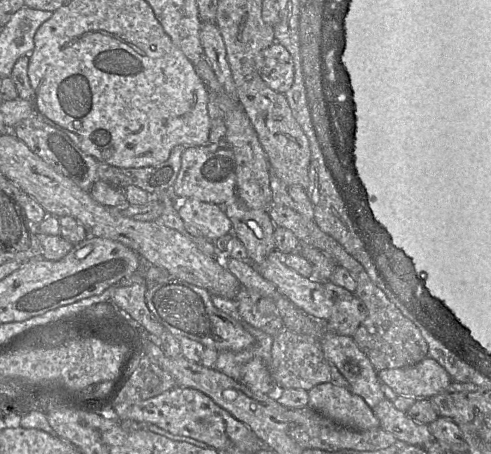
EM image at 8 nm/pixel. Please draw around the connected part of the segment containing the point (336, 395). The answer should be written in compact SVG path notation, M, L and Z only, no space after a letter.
M333 382L307 391L308 406L333 422L358 431L380 427L372 408L359 396Z

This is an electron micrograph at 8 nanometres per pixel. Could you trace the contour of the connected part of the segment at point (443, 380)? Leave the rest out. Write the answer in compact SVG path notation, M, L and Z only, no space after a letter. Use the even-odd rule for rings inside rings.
M429 357L410 367L380 370L377 375L397 395L416 399L430 399L452 382L446 370Z

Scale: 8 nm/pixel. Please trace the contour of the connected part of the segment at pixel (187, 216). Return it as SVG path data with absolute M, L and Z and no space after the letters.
M194 198L176 199L178 213L186 226L193 230L193 234L201 235L210 241L232 232L232 223L225 214L223 207L214 203L202 202Z

